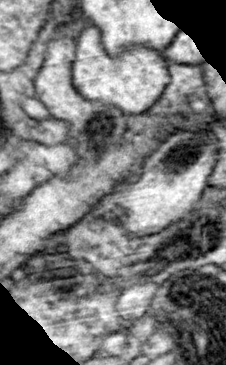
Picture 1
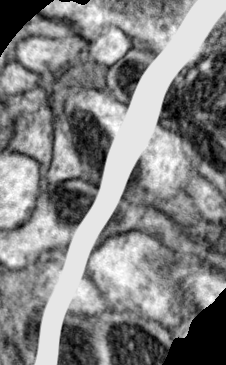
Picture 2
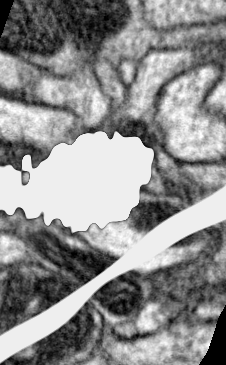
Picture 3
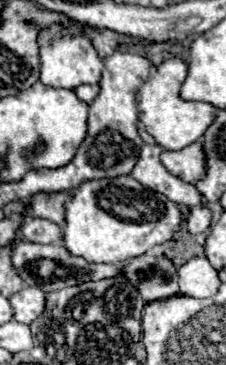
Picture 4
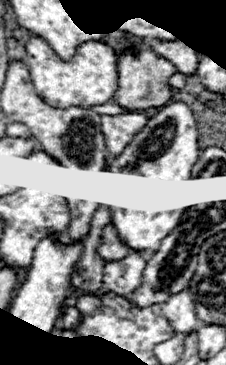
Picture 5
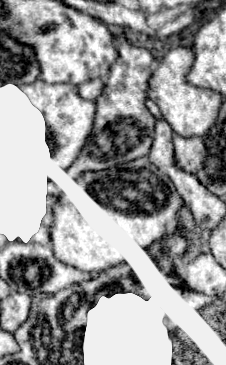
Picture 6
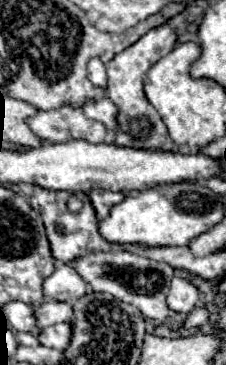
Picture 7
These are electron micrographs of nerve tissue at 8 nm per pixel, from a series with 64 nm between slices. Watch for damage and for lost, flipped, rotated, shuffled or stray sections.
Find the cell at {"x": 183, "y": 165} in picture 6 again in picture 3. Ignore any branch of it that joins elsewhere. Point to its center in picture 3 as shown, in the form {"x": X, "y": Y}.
{"x": 213, "y": 185}

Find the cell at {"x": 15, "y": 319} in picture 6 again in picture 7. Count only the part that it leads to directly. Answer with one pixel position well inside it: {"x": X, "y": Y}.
{"x": 65, "y": 285}

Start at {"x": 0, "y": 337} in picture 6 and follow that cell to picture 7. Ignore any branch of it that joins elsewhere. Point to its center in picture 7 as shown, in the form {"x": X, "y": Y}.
{"x": 58, "y": 337}

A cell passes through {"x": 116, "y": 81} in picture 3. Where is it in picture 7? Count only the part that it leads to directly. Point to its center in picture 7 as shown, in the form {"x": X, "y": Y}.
{"x": 106, "y": 112}

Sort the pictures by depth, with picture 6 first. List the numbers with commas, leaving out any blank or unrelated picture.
6, 4, 2, 5, 3, 1, 7

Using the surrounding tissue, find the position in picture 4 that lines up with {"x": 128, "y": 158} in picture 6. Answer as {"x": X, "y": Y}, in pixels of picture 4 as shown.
{"x": 114, "y": 173}

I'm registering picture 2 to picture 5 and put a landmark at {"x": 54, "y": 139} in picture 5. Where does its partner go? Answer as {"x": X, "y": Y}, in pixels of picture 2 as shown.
{"x": 59, "y": 228}

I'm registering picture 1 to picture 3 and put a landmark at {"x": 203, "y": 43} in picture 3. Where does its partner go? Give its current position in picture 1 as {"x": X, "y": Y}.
{"x": 62, "y": 32}

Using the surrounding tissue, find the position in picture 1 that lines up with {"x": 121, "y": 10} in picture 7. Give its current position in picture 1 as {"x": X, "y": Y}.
{"x": 11, "y": 43}

